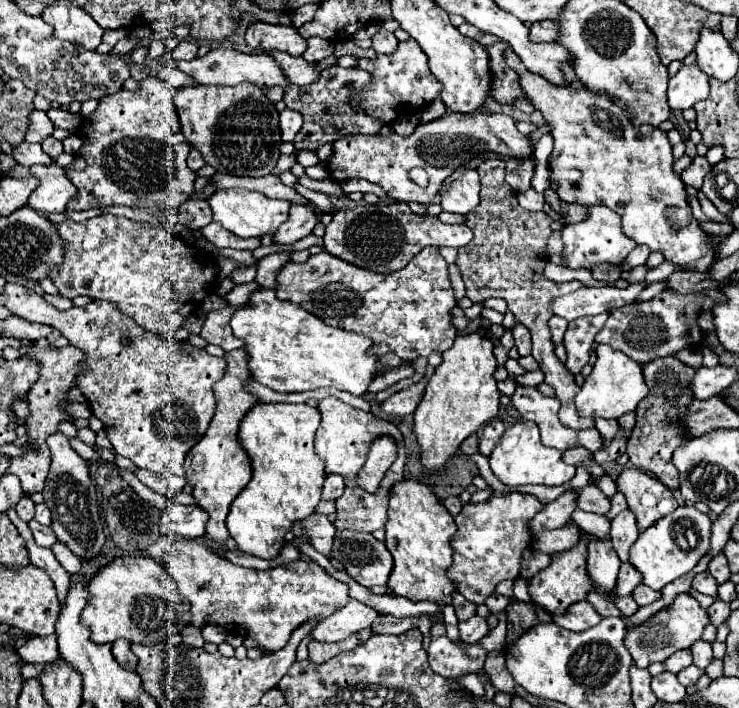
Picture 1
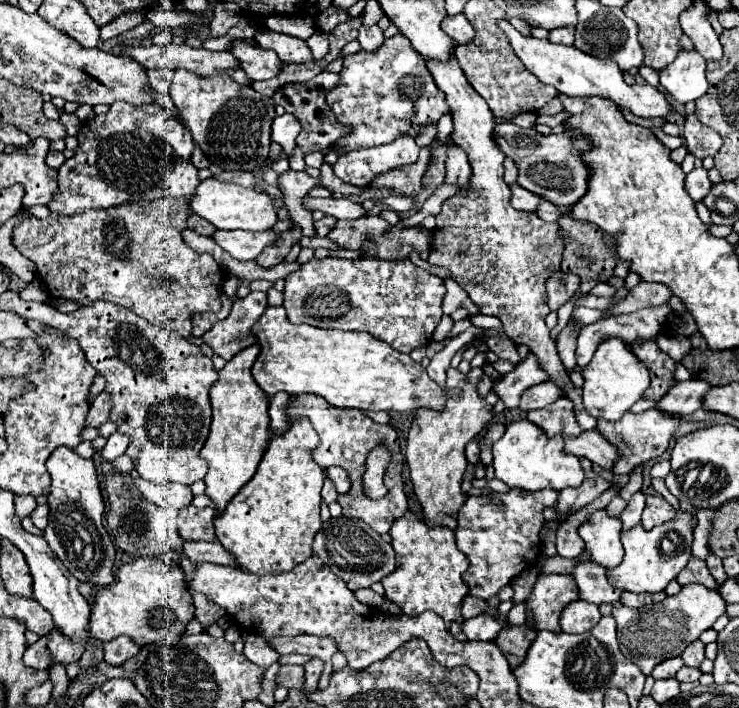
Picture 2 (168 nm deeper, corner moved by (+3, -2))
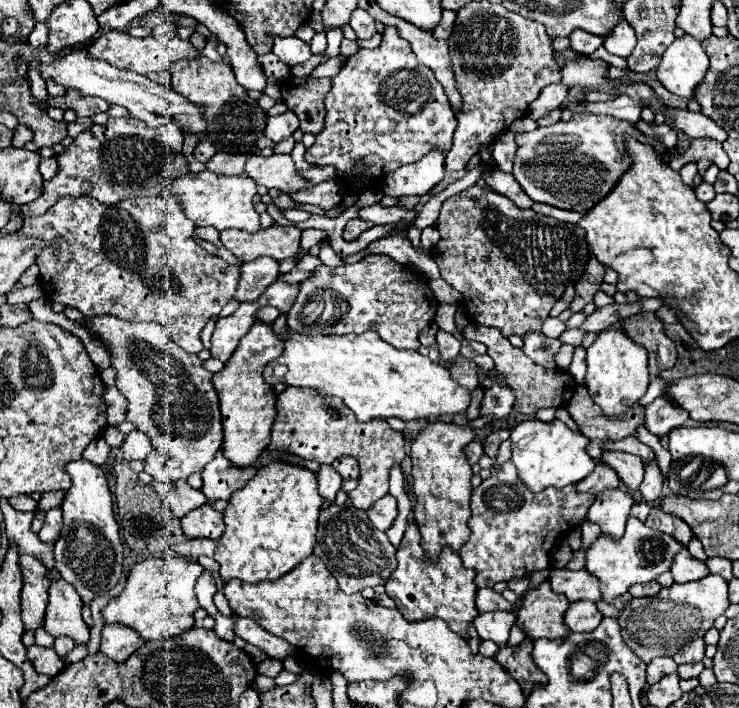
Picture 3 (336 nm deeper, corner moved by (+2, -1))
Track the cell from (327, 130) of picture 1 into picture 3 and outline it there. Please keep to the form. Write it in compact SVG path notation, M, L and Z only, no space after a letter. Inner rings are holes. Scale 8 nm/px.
M290 75L278 85L288 109L300 119L300 129L318 135L324 129L324 97L330 91L330 79Z

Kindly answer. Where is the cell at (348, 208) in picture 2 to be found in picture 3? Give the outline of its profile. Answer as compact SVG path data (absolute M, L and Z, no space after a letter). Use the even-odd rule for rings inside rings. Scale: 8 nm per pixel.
M380 203L370 205L360 209L360 219L364 221L372 221L376 225L386 225L386 223L398 223L398 221L406 221L406 223L414 223L414 219L418 217L418 213L414 209L404 209L404 207L382 207Z

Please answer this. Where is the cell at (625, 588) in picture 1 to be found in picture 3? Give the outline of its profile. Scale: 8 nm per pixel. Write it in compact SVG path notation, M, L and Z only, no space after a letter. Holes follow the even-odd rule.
M572 571L572 597L566 597L570 603L590 599L600 601L600 583L588 571Z

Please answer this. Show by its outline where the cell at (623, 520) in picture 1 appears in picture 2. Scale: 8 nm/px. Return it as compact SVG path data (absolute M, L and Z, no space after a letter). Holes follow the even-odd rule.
M643 492L633 494L633 498L631 498L629 504L627 504L627 508L625 508L625 510L621 512L621 516L619 516L619 520L621 520L621 524L623 524L621 532L627 532L627 530L631 530L633 526L637 526L637 524L641 522L643 506L645 506L645 496L643 496Z

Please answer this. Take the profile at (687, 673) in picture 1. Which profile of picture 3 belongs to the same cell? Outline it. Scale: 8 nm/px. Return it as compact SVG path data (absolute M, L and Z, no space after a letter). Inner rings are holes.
M684 663L684 665L678 665L678 675L682 679L698 677L702 671L704 671L704 663Z

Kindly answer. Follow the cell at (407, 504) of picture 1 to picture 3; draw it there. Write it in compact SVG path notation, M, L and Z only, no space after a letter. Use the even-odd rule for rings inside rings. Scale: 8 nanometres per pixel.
M414 523L408 525L404 539L398 547L398 567L390 575L386 583L386 593L388 597L394 599L396 609L404 615L406 621L420 621L420 619L430 619L430 617L440 617L446 621L446 625L458 633L472 649L472 653L478 653L480 637L472 629L472 621L478 615L476 609L476 585L474 585L474 569L466 569L462 565L462 559L458 553L452 549L444 549L440 559L432 563L424 557L424 551L420 547L420 533Z

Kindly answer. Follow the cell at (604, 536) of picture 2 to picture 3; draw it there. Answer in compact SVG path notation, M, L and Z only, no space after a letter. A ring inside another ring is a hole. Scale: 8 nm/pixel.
M608 489L604 493L598 493L596 501L588 511L588 521L600 525L604 533L620 537L624 533L624 525L632 503L632 495L620 489Z

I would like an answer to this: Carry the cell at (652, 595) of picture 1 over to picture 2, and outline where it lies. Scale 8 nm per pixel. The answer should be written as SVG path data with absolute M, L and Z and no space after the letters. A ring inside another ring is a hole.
M625 592L621 596L621 604L629 606L629 608L647 608L653 606L655 602L661 602L667 594L665 592L657 592L657 594L635 594L635 592Z

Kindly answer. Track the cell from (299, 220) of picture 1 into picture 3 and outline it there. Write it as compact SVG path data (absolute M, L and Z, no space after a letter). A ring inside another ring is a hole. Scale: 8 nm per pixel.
M260 257L242 265L242 275L234 293L236 301L256 301L264 289L278 279L278 263L272 257Z

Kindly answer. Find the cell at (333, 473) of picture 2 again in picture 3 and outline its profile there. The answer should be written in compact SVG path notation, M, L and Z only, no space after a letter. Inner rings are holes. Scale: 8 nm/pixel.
M340 457L332 463L332 467L342 475L342 479L356 479L360 475L360 469L358 469L358 463L354 457Z

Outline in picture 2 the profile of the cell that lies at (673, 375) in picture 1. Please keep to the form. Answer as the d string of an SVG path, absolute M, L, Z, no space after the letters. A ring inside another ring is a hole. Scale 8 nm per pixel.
M635 342L631 350L649 368L651 386L645 390L643 398L651 402L659 402L667 394L667 390L671 390L671 386L677 382L675 360L663 354L655 342Z

